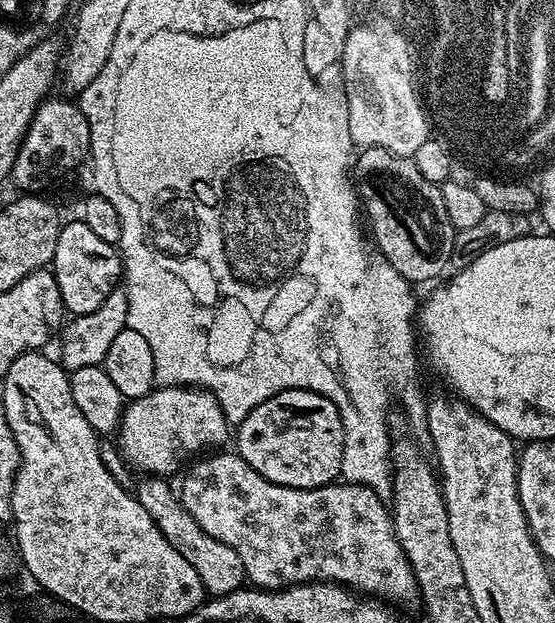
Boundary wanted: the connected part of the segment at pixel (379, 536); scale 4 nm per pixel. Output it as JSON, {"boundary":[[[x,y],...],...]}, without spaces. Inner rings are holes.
{"boundary":[[[224,452],[201,457],[195,463],[197,466],[178,486],[178,497],[202,532],[214,536],[214,540],[222,540],[222,544],[230,544],[230,548],[238,552],[245,579],[253,587],[283,590],[286,586],[303,586],[311,581],[335,582],[357,595],[397,607],[408,606],[420,598],[420,586],[416,583],[410,560],[406,560],[406,552],[402,552],[402,544],[398,544],[389,507],[381,495],[368,486],[355,486],[343,480],[309,490],[279,486],[254,472],[239,454],[220,453]]]}

